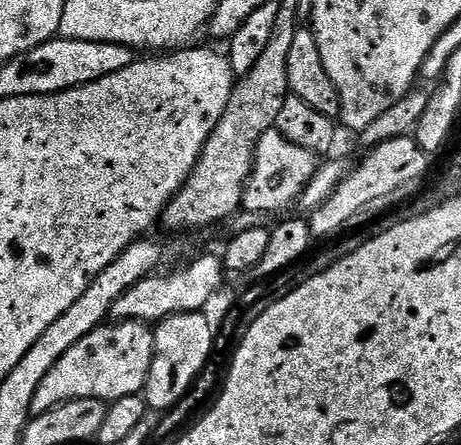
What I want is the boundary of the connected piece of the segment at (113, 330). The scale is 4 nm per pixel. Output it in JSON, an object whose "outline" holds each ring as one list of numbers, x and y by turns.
{"outline":[[116,322,115,324,105,324,90,336,80,338,50,372,46,372,46,380,38,384,38,392,34,392,34,404,32,405,33,415,45,414,60,406,64,402,73,402,79,398,97,398,103,402,117,402,122,396,134,396,143,391,150,364,154,356,154,340,152,339,153,331,143,322]]}

